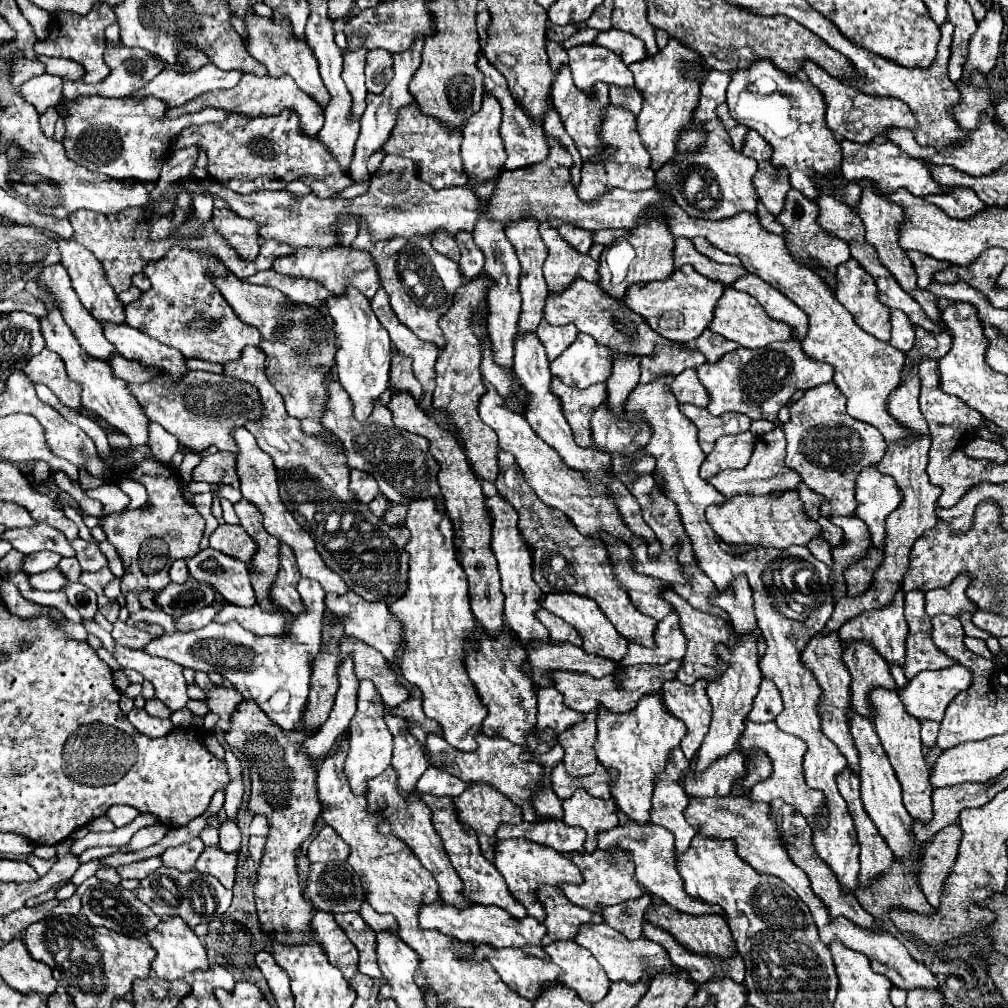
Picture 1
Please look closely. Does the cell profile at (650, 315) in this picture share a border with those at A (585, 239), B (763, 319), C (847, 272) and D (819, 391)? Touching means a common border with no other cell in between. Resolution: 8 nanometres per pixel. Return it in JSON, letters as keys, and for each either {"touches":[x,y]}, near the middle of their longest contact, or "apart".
{"A":"apart","B":{"touches":[715,307]},"C":"apart","D":"apart"}

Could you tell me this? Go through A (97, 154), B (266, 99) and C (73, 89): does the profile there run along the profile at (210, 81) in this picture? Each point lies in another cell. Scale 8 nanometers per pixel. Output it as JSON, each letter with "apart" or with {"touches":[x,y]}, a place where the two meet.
{"A":{"touches":[151,96]},"B":{"touches":[207,92]},"C":{"touches":[146,83]}}

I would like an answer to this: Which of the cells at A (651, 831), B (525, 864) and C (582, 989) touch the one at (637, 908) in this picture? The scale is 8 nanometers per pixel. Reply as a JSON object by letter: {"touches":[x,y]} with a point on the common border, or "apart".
{"A":{"touches":[650,895]},"B":"apart","C":"apart"}

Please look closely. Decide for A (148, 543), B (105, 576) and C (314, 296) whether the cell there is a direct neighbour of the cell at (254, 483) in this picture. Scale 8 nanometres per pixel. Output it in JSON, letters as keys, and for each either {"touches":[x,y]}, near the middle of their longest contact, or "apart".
{"A":"apart","B":"apart","C":"apart"}

